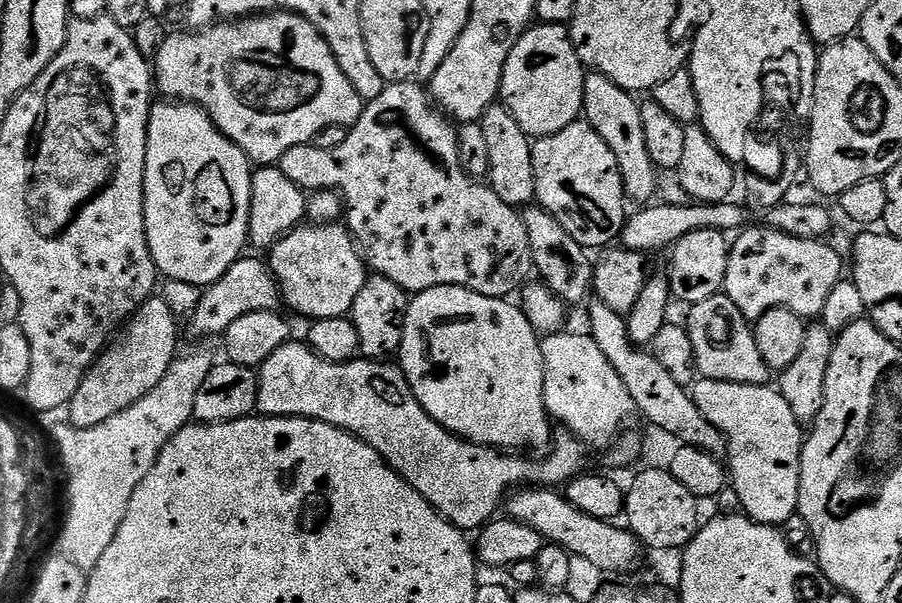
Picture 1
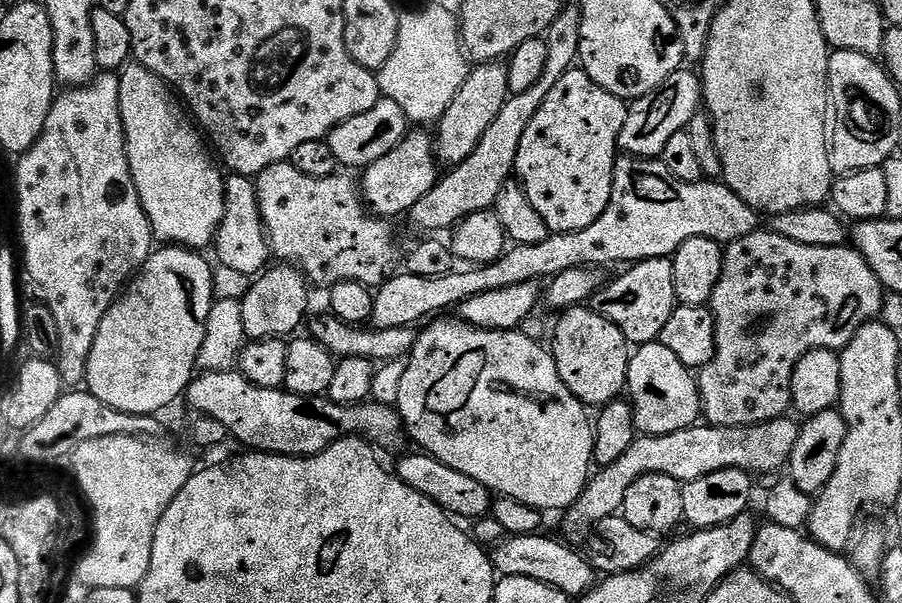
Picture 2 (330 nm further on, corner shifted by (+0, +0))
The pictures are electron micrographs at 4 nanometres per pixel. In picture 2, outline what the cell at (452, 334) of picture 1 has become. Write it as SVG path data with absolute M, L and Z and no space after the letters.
M446 318L433 319L427 325L429 328L417 335L416 344L412 347L412 351L403 365L403 367L405 366L404 373L401 374L400 385L396 388L394 404L400 413L407 435L409 432L416 446L423 449L427 455L433 456L438 462L442 462L446 466L450 466L450 470L458 470L458 474L467 474L469 478L482 482L482 486L486 486L489 492L496 496L509 496L526 506L539 508L544 514L560 512L563 508L564 511L571 509L582 494L584 487L588 485L590 473L593 471L592 451L594 450L596 434L590 416L588 420L589 409L578 398L574 398L574 394L570 394L570 390L566 390L566 386L556 369L551 351L541 341L531 340L519 330L487 332L481 328L471 328L460 320L448 322L444 319Z

